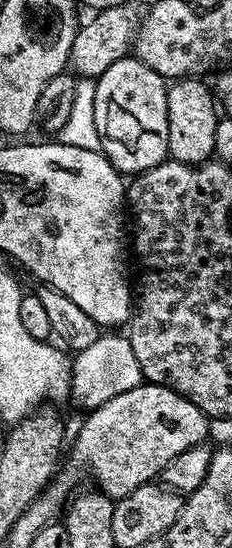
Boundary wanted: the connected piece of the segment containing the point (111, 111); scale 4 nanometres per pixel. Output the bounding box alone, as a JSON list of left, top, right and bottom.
[94,55,170,175]

